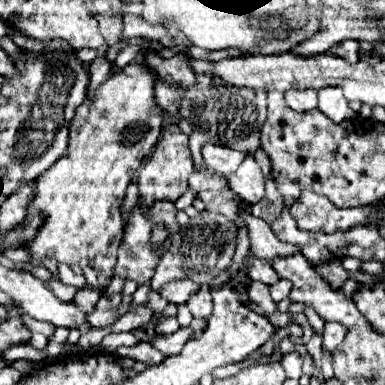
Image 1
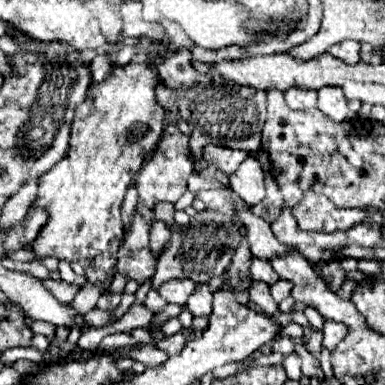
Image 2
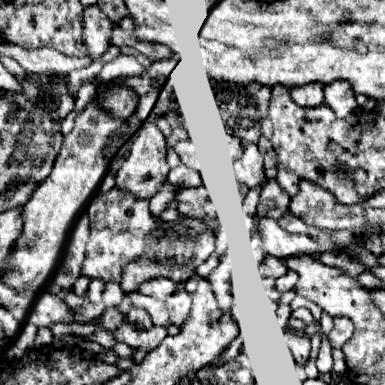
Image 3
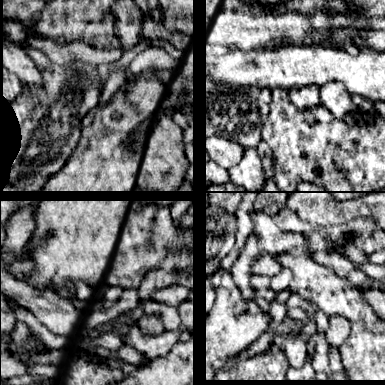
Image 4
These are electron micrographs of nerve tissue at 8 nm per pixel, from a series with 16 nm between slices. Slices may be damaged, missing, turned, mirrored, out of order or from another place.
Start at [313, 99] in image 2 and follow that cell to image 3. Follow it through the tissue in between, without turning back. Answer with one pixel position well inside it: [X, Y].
[309, 96]

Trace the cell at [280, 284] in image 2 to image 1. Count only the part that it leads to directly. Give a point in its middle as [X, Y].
[280, 291]

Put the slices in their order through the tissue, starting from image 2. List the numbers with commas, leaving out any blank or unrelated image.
2, 1, 4, 3

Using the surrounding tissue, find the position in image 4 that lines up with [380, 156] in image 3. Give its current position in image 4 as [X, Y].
[379, 155]

